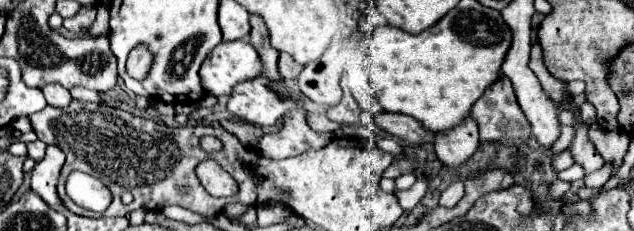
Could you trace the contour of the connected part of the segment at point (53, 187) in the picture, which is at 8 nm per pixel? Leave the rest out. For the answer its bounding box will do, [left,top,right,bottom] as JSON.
[31,144,67,214]

